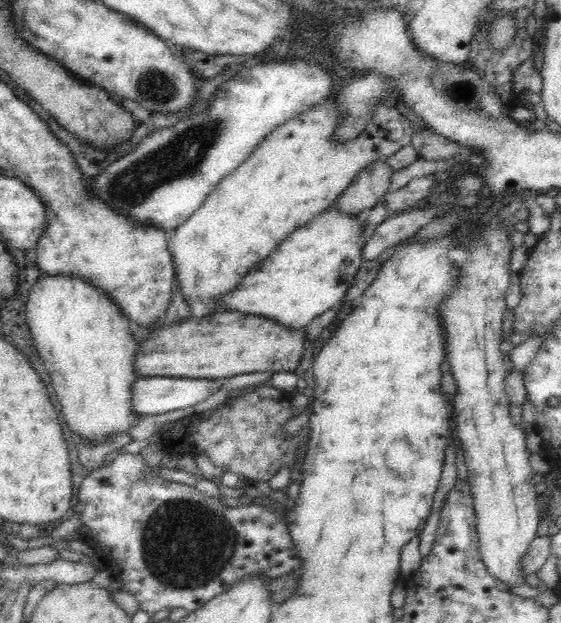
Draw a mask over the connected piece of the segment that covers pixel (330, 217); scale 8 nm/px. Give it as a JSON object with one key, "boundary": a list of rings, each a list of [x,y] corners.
{"boundary":[[[331,204],[286,236],[273,256],[267,256],[267,260],[241,280],[241,288],[225,295],[218,304],[245,314],[267,316],[293,330],[307,326],[345,296],[355,272],[363,264],[365,215],[366,212],[348,214]]]}

